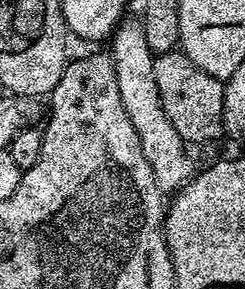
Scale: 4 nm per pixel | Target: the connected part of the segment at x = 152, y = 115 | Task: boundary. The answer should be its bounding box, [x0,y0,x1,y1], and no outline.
[111,17,195,192]

